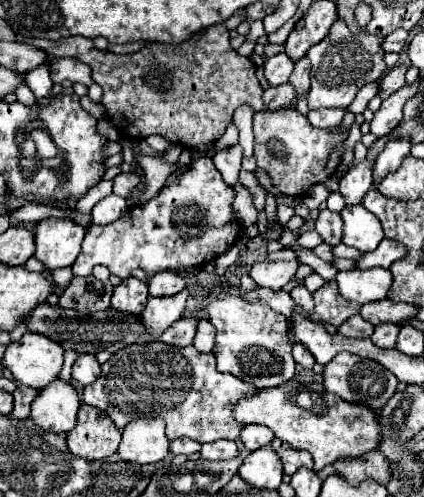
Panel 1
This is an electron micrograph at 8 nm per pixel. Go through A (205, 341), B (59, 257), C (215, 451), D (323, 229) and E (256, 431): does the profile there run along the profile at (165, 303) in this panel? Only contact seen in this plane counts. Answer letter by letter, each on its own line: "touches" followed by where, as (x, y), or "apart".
A: apart
B: apart
C: apart
D: apart
E: apart

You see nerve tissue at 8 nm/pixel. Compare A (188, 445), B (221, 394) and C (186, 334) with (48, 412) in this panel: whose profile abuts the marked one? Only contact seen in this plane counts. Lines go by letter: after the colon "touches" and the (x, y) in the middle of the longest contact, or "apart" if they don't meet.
A: apart
B: touches (79, 396)
C: apart

